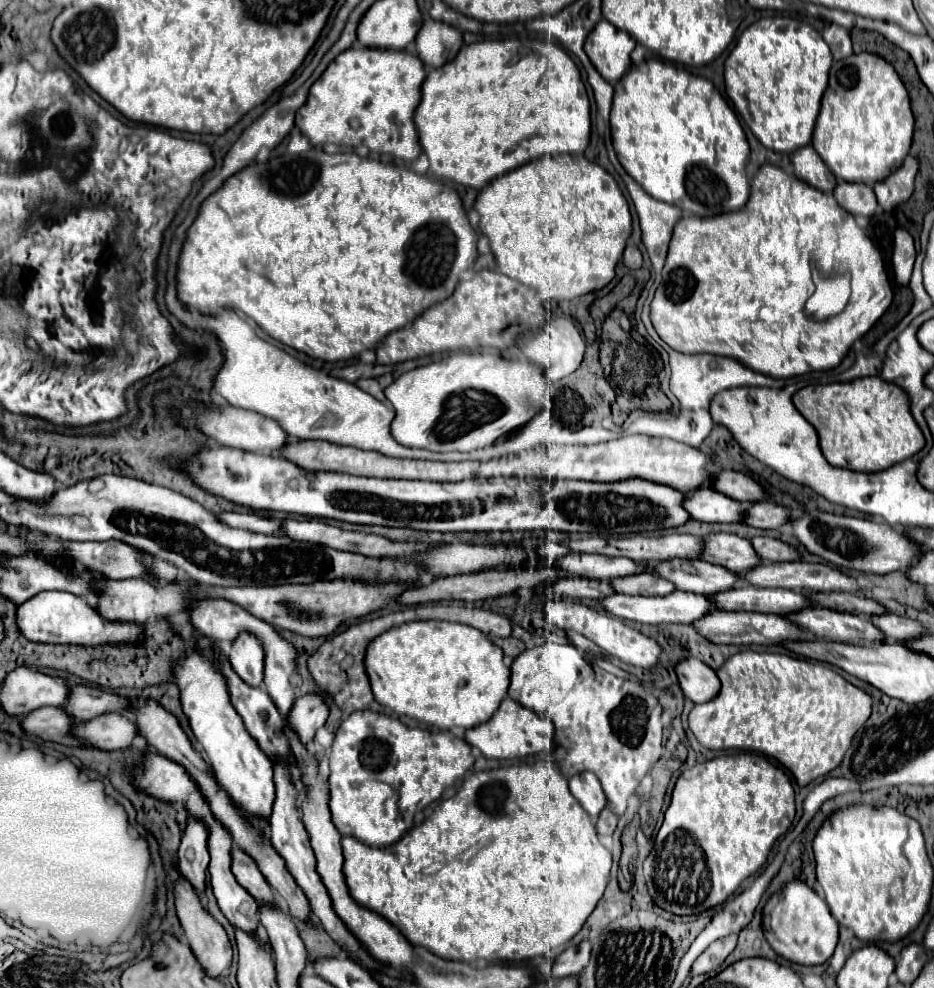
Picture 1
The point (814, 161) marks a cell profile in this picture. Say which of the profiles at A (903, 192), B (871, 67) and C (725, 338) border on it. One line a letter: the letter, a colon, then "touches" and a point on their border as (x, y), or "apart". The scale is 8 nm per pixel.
A: apart
B: touches (824, 161)
C: touches (810, 184)

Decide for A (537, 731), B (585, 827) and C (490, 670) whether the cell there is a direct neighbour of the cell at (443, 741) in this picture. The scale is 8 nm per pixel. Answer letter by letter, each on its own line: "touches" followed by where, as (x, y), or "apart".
A: touches (467, 742)
B: touches (380, 846)
C: touches (394, 714)

